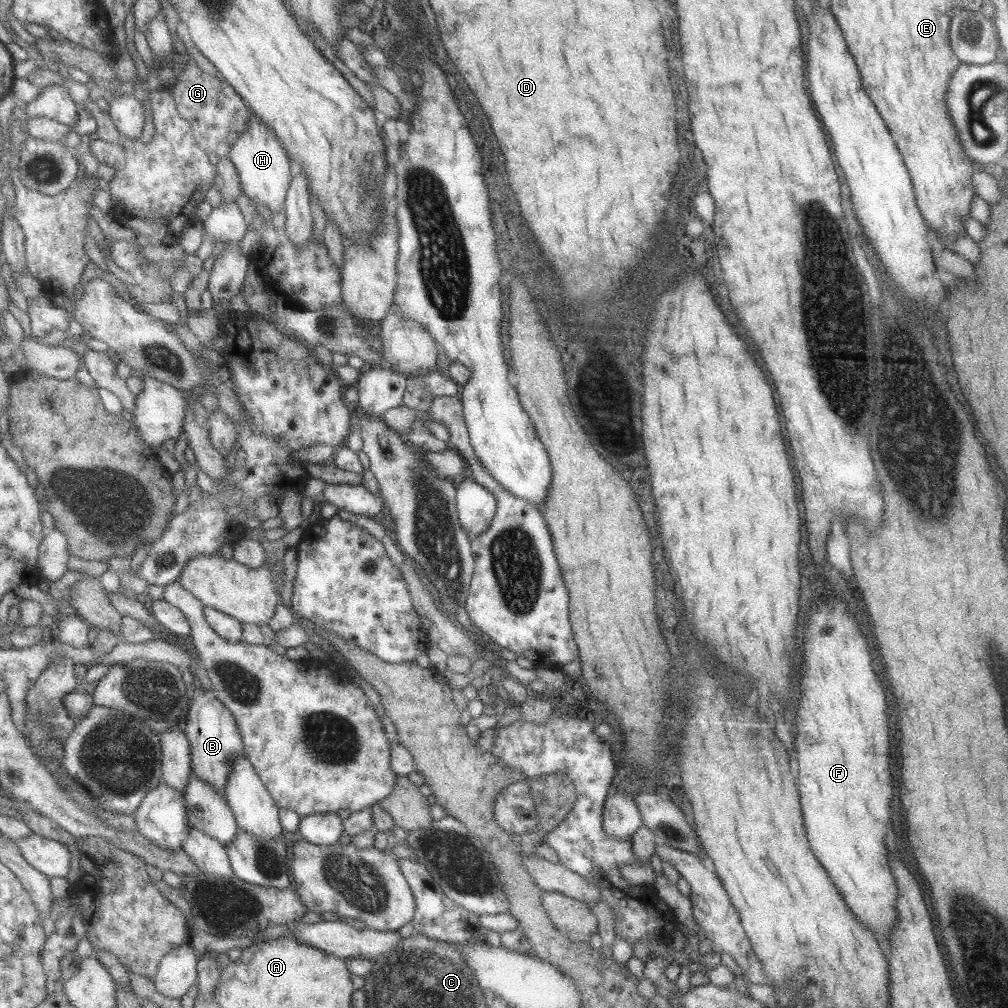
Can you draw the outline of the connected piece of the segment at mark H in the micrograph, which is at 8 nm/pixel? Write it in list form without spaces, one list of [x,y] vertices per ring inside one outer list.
[[[254,112],[248,131],[235,144],[230,157],[239,171],[242,192],[254,202],[264,204],[272,214],[286,210],[286,198],[294,179],[295,168],[278,136]]]

